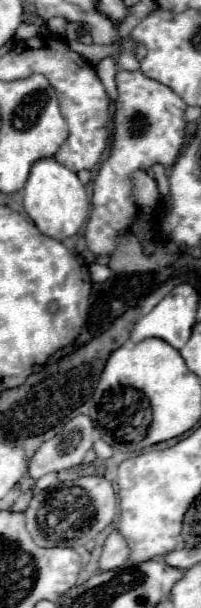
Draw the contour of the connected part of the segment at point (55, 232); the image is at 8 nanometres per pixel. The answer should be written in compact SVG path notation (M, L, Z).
M53 157L39 159L31 165L29 179L23 187L23 207L43 235L59 241L75 235L89 217L89 197L85 185L79 181L77 173L57 163Z

